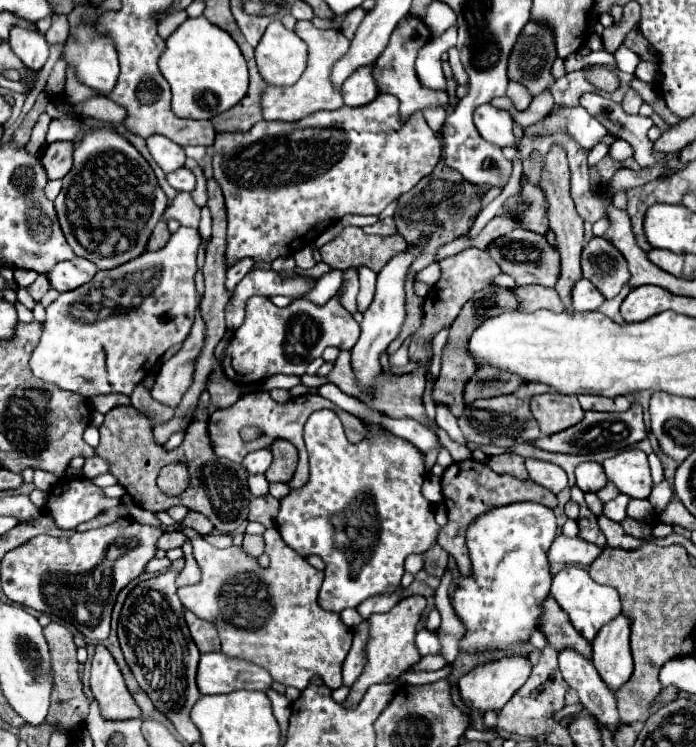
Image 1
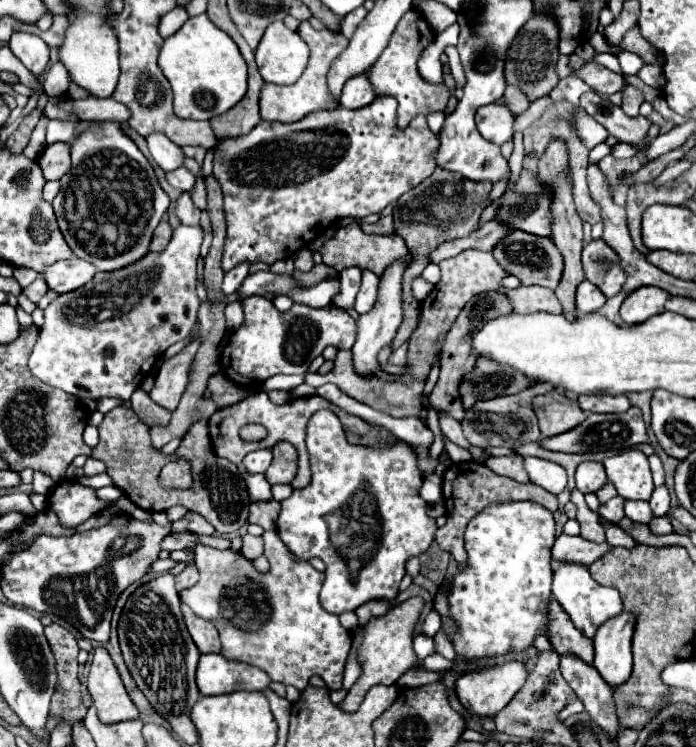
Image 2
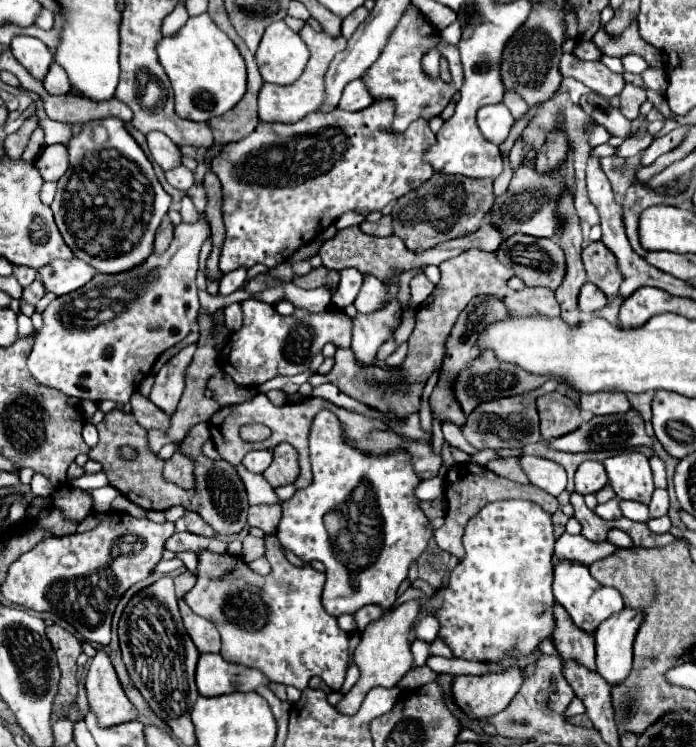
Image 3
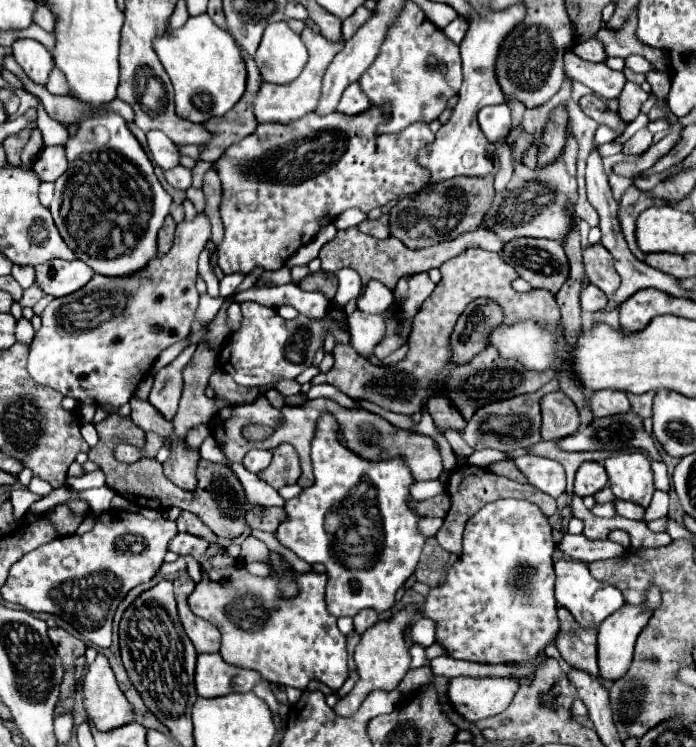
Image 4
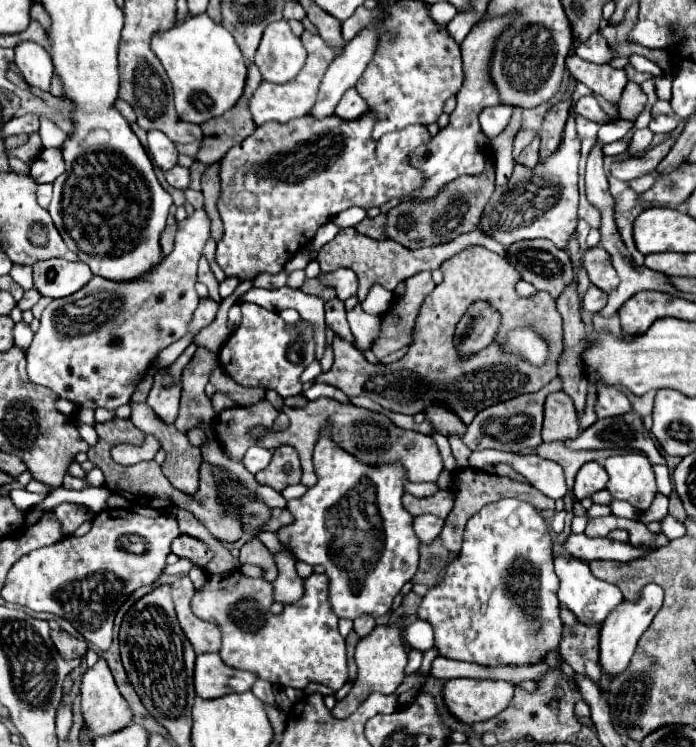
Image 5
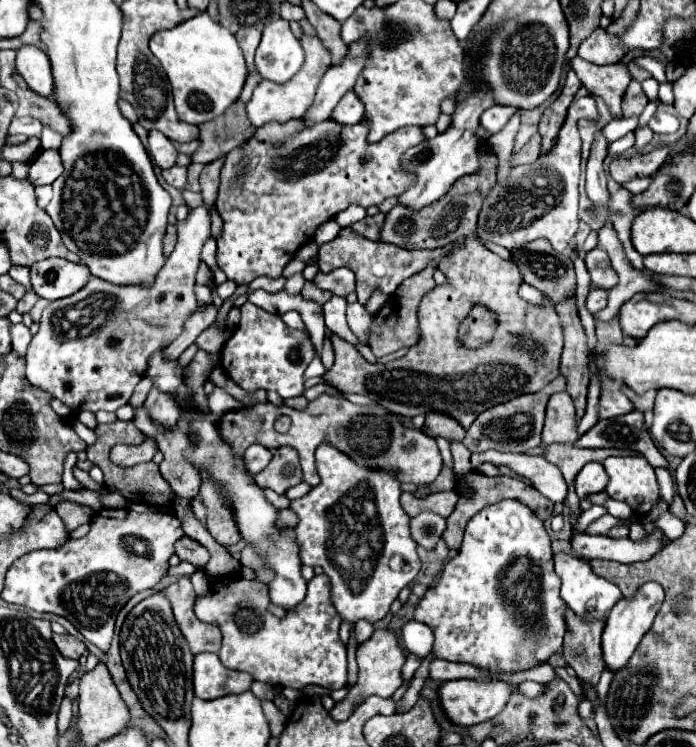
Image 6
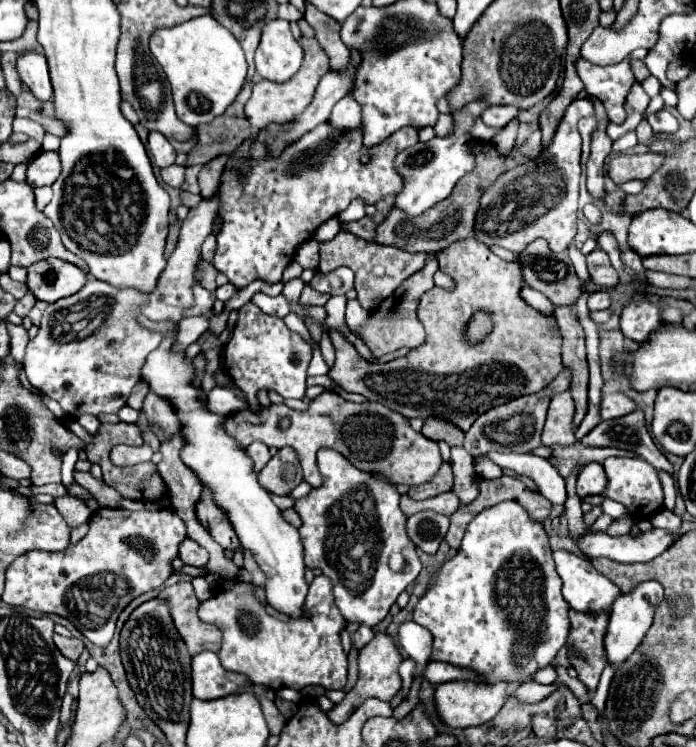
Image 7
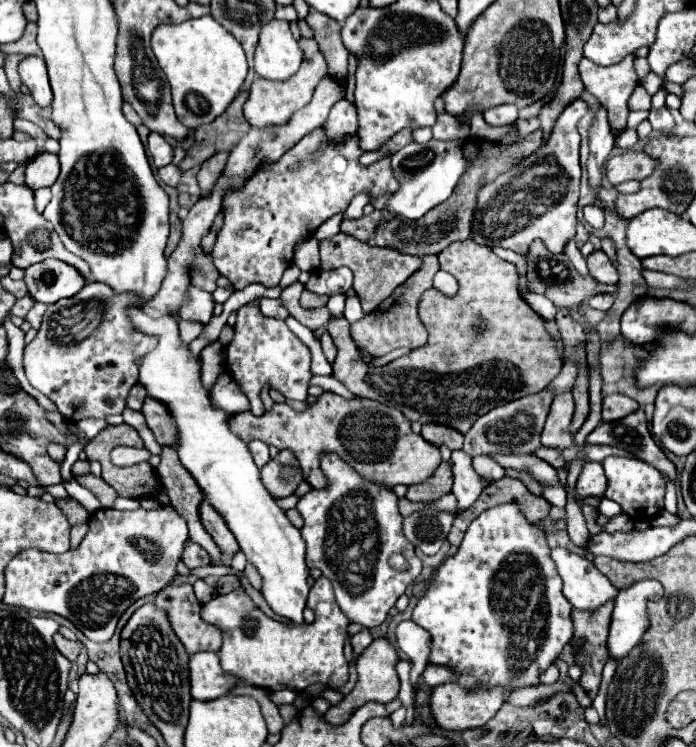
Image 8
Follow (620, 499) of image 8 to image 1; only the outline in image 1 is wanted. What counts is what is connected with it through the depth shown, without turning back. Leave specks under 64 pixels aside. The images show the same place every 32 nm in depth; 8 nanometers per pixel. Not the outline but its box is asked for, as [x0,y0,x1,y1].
[602,448,652,498]

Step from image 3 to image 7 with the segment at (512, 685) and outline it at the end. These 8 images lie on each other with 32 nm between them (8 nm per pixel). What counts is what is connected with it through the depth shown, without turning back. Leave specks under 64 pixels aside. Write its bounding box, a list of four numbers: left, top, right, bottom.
[436,680,508,728]

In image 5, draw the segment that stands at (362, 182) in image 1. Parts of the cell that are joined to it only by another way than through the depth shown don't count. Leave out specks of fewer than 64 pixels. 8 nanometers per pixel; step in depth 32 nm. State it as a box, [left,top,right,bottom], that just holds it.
[216,112,432,280]

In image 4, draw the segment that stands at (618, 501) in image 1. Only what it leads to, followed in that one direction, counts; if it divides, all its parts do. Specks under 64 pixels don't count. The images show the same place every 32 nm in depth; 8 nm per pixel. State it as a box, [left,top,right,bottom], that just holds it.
[592,502,618,518]

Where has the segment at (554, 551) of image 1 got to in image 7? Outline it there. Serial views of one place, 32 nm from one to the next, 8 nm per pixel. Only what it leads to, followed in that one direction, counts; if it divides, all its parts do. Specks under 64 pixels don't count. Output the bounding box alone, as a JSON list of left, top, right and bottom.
[576,528,676,562]

